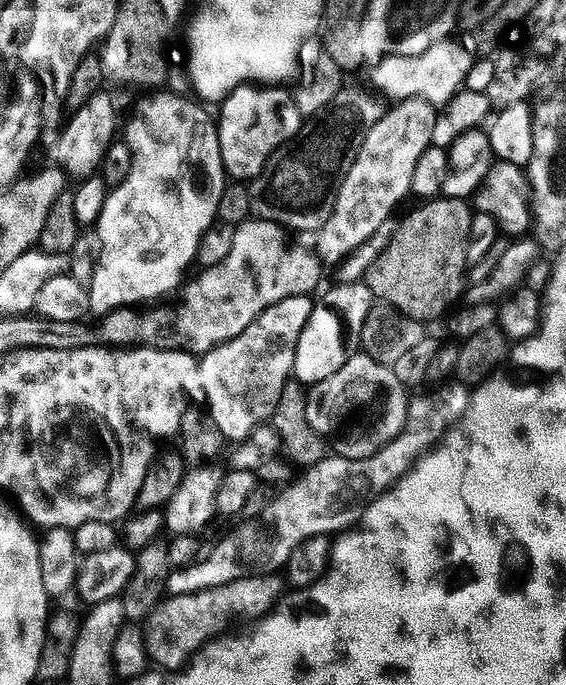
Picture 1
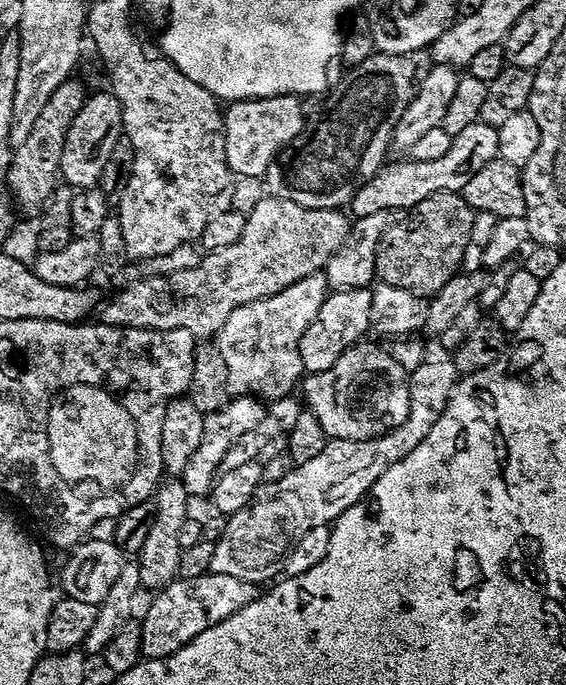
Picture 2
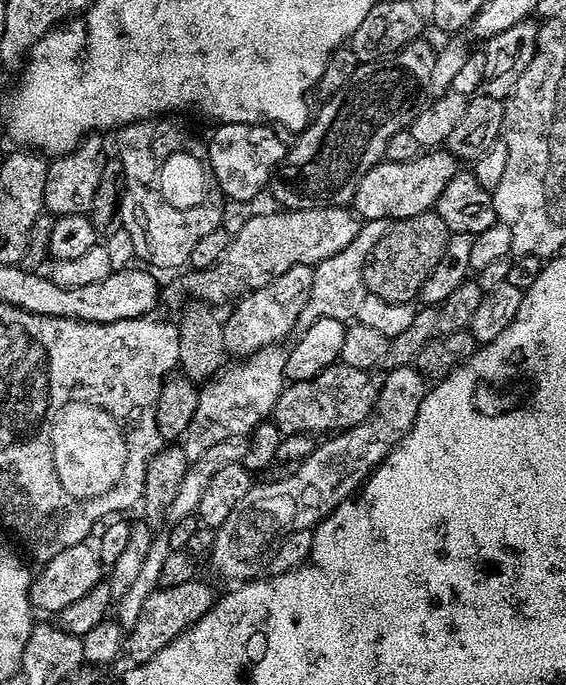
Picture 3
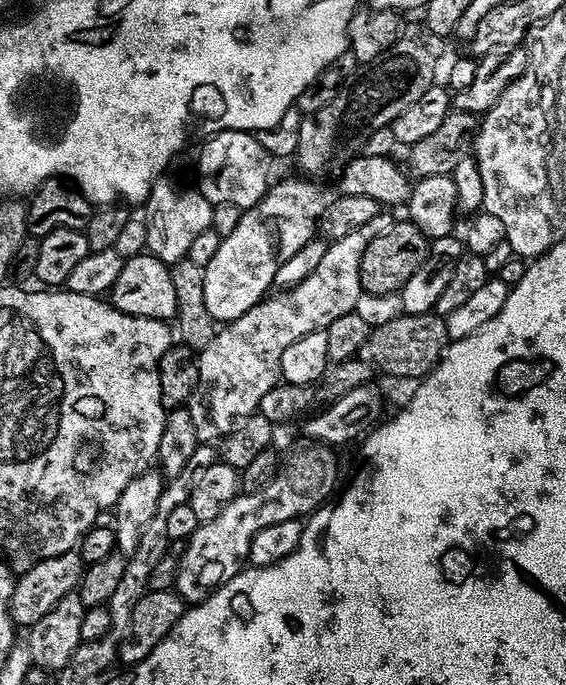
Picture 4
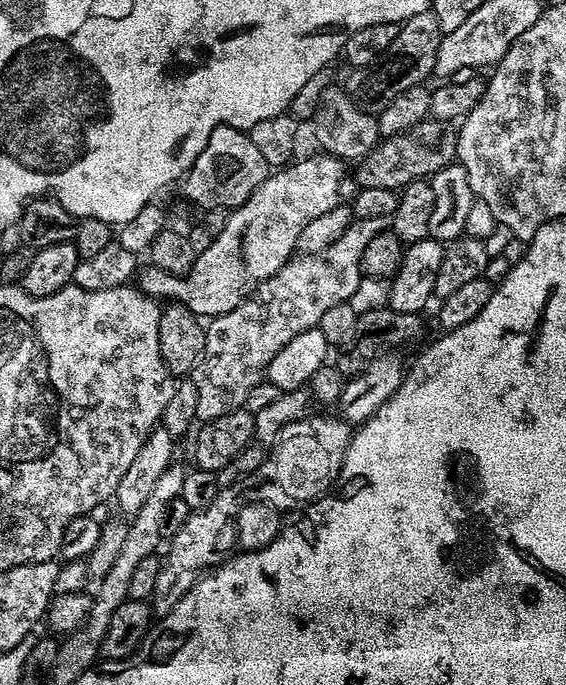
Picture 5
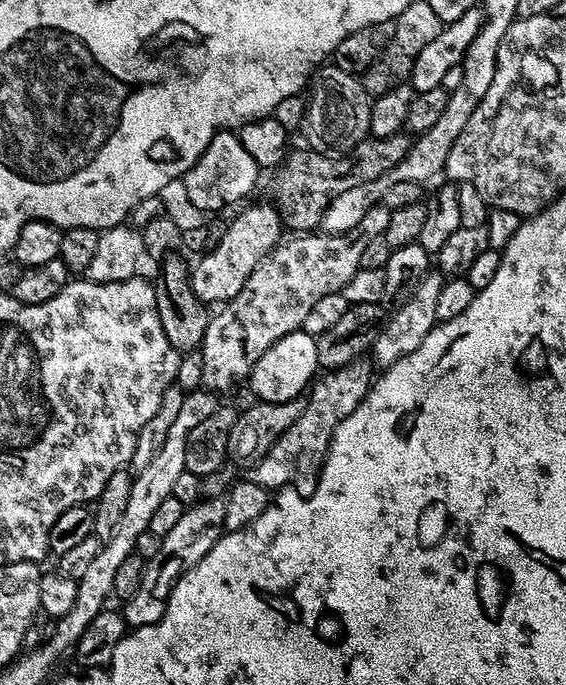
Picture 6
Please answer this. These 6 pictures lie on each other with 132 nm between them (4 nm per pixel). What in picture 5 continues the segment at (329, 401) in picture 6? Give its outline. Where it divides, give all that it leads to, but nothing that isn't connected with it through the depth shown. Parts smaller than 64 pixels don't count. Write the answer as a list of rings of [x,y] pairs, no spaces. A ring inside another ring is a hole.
[[[316,415],[303,416],[298,422],[290,422],[290,426],[282,429],[276,441],[267,449],[262,466],[255,474],[257,481],[261,480],[262,483],[277,488],[288,500],[304,500],[303,502],[318,500],[331,489],[328,487],[332,483],[334,485],[337,483],[340,474],[340,467],[350,439],[349,425],[335,415],[332,415],[333,417]]]

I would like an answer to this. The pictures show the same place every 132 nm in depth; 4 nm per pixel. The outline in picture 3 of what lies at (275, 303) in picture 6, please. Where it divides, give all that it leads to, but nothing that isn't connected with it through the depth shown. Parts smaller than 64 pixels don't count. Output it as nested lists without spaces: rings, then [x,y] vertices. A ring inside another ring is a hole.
[[[364,220],[360,225],[358,234],[338,254],[330,254],[321,264],[313,267],[314,282],[310,286],[310,294],[302,306],[302,310],[296,319],[296,328],[303,330],[322,318],[334,318],[335,320],[351,321],[358,314],[358,306],[362,306],[364,291],[364,279],[362,270],[366,266],[366,258],[370,250],[374,250],[374,242],[386,234],[389,221]],[[283,343],[271,344],[237,359],[236,364],[225,363],[220,371],[199,389],[197,406],[189,422],[187,439],[182,447],[191,462],[199,458],[210,446],[218,446],[226,438],[248,436],[252,429],[271,417],[286,377],[284,367],[288,361],[288,348]]]

